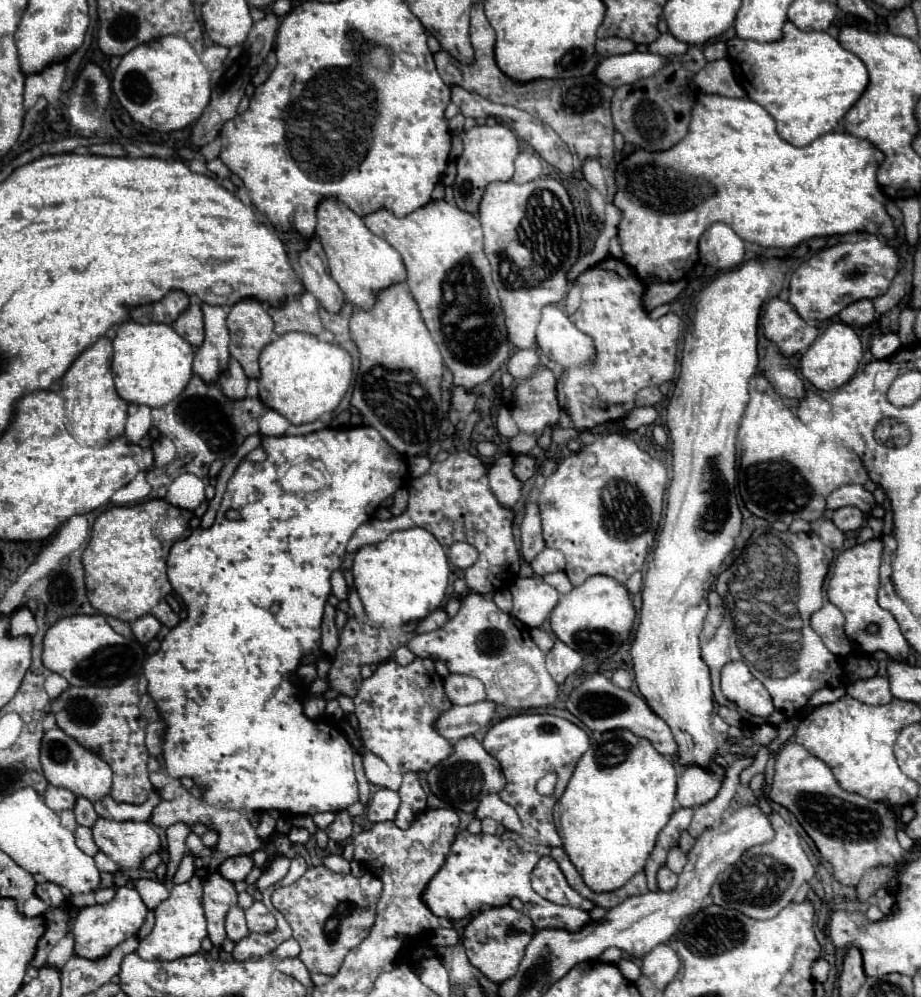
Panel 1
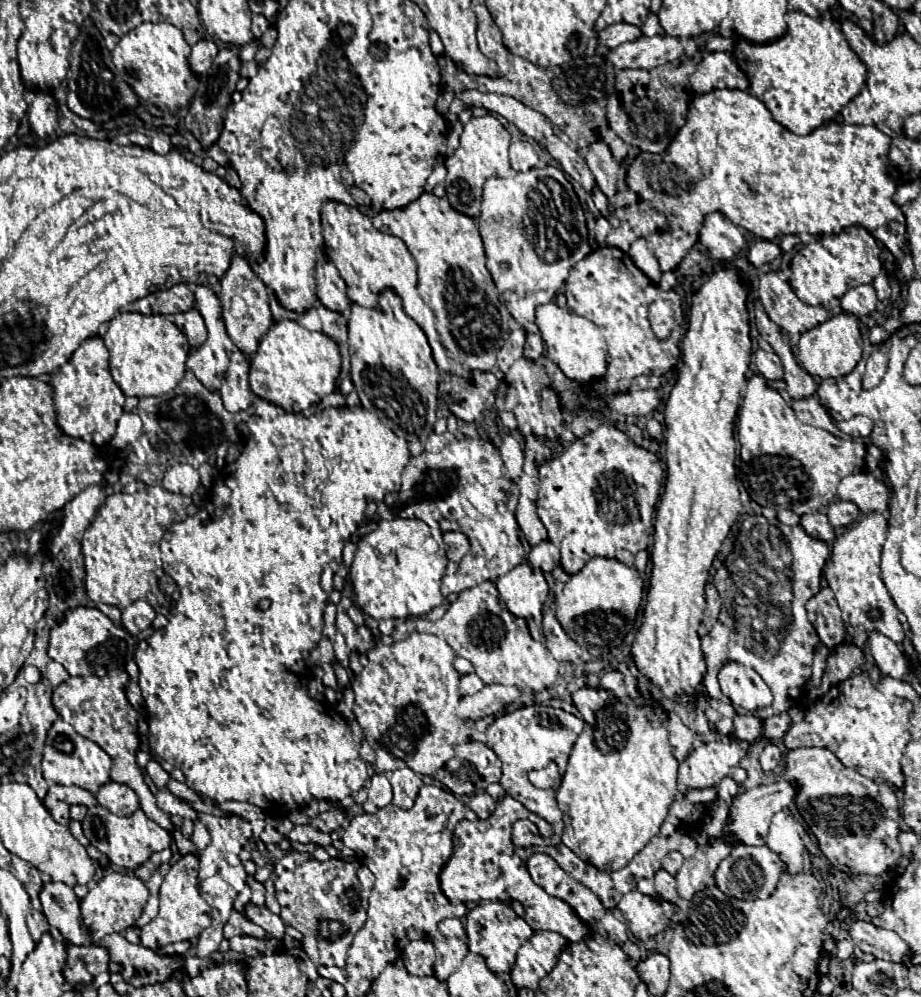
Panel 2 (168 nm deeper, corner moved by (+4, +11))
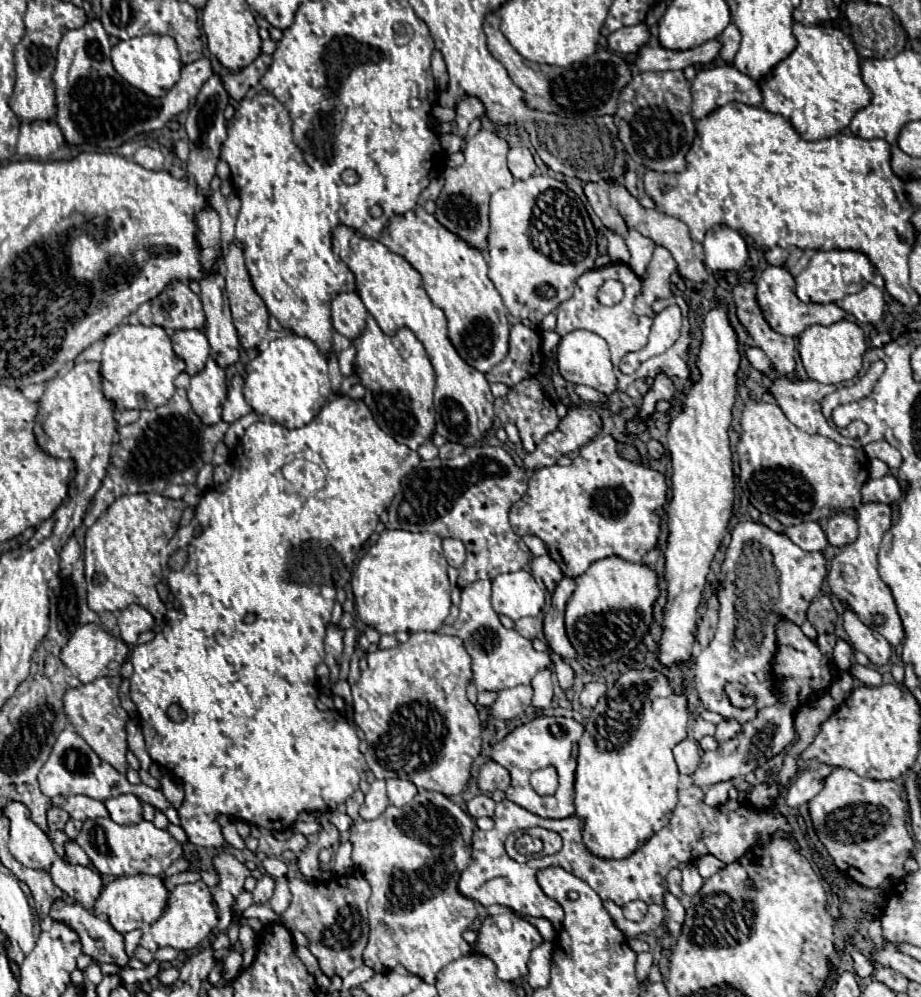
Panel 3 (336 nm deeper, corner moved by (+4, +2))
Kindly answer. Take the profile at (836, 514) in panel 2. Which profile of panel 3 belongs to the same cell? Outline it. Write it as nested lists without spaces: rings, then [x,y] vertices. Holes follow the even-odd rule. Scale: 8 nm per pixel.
[[[835,513],[829,519],[825,533],[827,533],[827,539],[831,545],[835,545],[835,547],[849,545],[857,539],[857,521],[853,517],[849,517],[847,513]]]

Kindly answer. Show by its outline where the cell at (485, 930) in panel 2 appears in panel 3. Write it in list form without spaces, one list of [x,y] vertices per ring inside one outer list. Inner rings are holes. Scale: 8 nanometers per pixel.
[[[507,911],[503,915],[495,915],[495,917],[485,917],[485,921],[479,927],[479,935],[477,941],[473,945],[475,953],[487,955],[495,967],[497,967],[497,975],[503,981],[515,981],[527,975],[527,959],[533,947],[537,947],[543,941],[543,937],[539,935],[539,931],[527,923],[525,919],[521,919],[517,913]]]

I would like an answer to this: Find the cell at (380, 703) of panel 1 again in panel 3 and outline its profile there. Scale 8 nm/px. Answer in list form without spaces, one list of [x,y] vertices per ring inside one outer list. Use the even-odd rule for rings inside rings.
[[[411,633],[407,643],[401,643],[393,649],[377,649],[375,653],[367,653],[367,663],[369,667],[361,673],[361,679],[351,687],[353,691],[353,711],[355,711],[355,723],[359,725],[359,729],[365,735],[365,741],[369,745],[365,759],[367,759],[367,767],[373,771],[373,775],[377,779],[407,779],[411,783],[415,783],[419,789],[427,789],[427,791],[439,791],[443,795],[459,795],[465,789],[465,783],[469,779],[469,771],[471,771],[471,763],[473,759],[481,753],[481,723],[479,723],[479,713],[475,709],[475,705],[467,699],[465,687],[467,681],[473,677],[471,673],[471,657],[467,655],[467,651],[463,649],[461,639],[457,637],[449,637],[449,635],[439,635],[439,633]]]

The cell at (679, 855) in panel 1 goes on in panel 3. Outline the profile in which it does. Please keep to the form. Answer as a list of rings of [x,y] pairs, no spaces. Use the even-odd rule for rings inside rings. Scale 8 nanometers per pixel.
[[[671,869],[669,875],[667,875],[667,889],[675,895],[675,897],[681,897],[683,891],[681,891],[681,871],[679,869]]]

